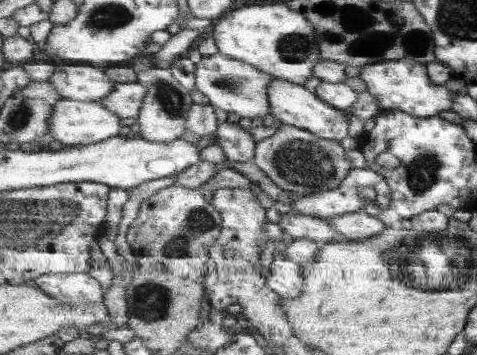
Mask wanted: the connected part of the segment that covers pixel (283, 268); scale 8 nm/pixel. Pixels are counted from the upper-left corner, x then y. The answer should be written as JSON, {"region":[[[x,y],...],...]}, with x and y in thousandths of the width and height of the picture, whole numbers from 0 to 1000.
{"region":[[[593,699],[581,707],[564,769],[562,806],[589,839],[633,834],[642,811],[642,792],[633,780],[633,749],[600,724]]]}

